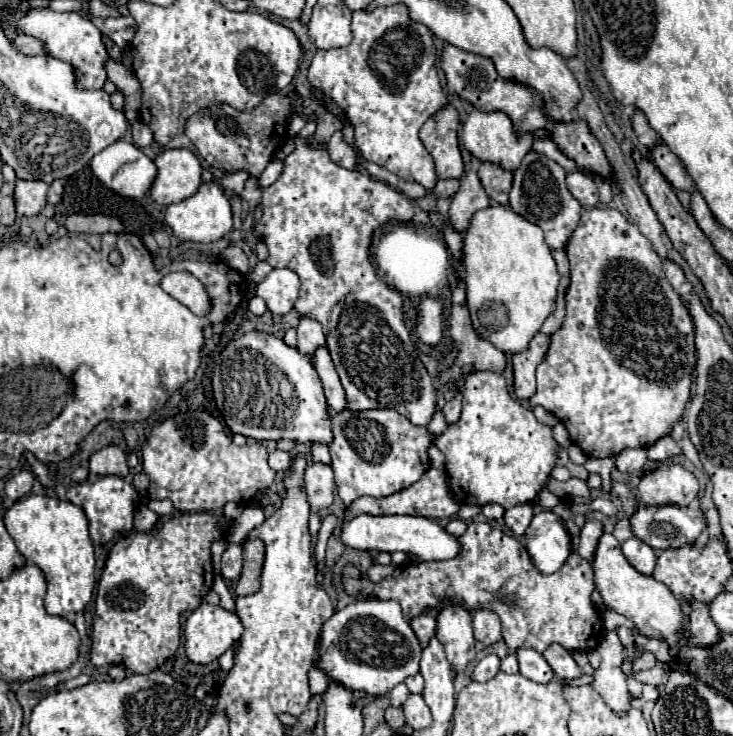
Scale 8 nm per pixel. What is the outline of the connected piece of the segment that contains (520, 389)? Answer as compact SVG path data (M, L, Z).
M536 334L530 340L528 350L512 354L512 368L514 368L514 392L520 400L530 398L536 392L536 380L534 372L536 366L544 360L546 350L550 344L550 336L546 334Z

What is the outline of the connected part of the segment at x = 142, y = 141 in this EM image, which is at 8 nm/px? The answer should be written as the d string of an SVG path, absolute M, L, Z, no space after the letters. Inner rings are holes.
M134 120L132 122L132 138L134 138L134 144L138 148L144 148L144 146L152 146L154 144L152 130L144 122L140 122L140 120Z

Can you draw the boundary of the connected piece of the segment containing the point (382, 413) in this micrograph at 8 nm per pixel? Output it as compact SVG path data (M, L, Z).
M342 410L332 416L332 442L328 444L330 456L332 456L332 470L336 476L336 486L338 494L348 506L352 500L360 496L390 496L394 492L400 492L414 482L420 480L420 476L428 470L430 460L428 460L428 446L430 446L430 436L424 426L414 426L410 420L396 410Z

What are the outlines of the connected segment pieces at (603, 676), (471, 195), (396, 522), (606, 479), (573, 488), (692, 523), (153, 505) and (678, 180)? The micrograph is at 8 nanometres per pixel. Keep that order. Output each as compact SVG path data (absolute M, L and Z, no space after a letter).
M608 632L602 646L602 666L594 672L594 690L604 698L606 706L616 712L618 716L626 716L632 708L632 694L626 684L626 676L620 670L620 664L624 660L624 644L620 642L616 632Z
M474 170L466 172L460 178L460 190L454 194L452 204L450 204L450 224L464 232L470 226L470 218L474 216L476 210L490 206L490 198L486 196L482 182Z
M356 516L342 524L340 538L346 546L358 550L380 550L380 552L406 552L420 560L452 560L462 552L462 544L456 536L448 534L436 520L424 516Z
M615 457L588 458L584 467L589 473L599 474L602 478L602 489L606 492L611 490L610 473L615 467Z
M554 478L548 480L546 490L554 492L556 496L564 498L564 496L572 496L572 498L588 498L590 496L590 486L578 478L570 478L568 482L558 482Z
M666 504L666 506L642 506L638 508L632 516L630 516L630 530L634 534L634 538L646 542L648 546L656 548L656 550L666 550L666 548L678 548L678 546L686 546L692 544L698 534L702 532L702 528L706 526L704 520L704 512L700 508L688 508L688 506L676 506L676 504Z
M148 500L146 506L148 506L152 512L160 514L160 516L168 516L168 514L174 512L174 506L172 506L170 500Z
M658 144L652 148L652 162L664 174L664 178L672 184L672 188L686 190L690 194L694 192L694 182L692 182L690 174L686 172L682 160L678 160L678 156L672 154L666 148L666 144Z

